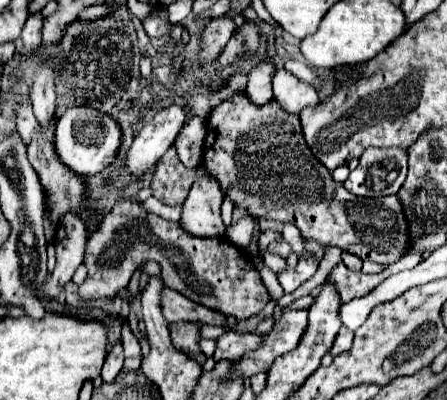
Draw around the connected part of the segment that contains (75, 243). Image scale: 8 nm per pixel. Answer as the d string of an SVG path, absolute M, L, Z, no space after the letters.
M64 213L58 223L54 247L56 247L56 269L44 285L44 295L58 297L62 285L66 285L78 265L84 261L84 247L88 243L88 227L78 213Z

